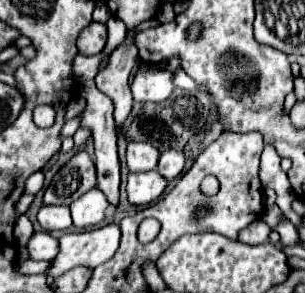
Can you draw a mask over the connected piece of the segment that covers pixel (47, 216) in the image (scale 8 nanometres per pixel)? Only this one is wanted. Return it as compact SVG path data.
M42 206L38 210L38 222L40 222L42 230L46 230L46 232L68 230L68 228L72 228L70 208L68 206Z

